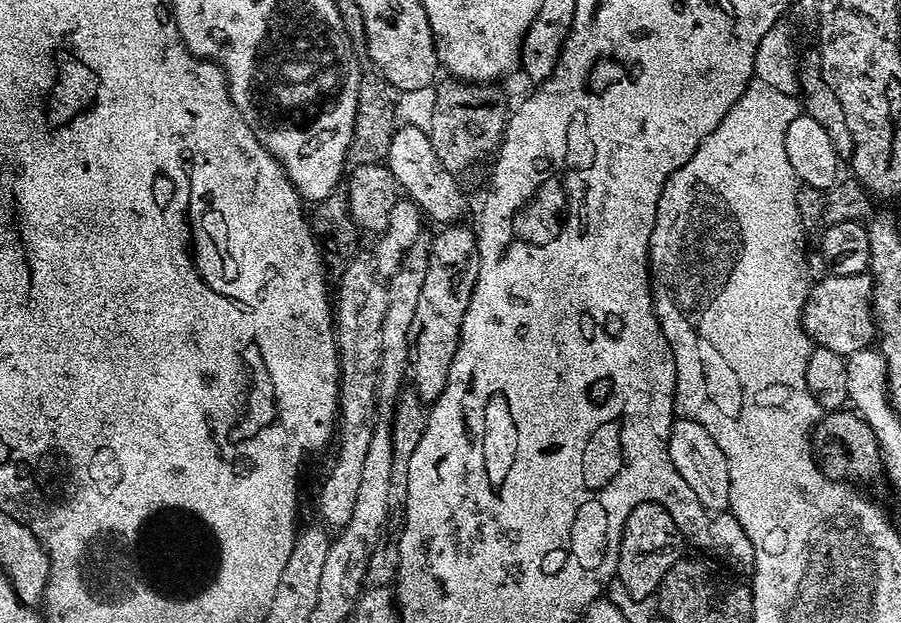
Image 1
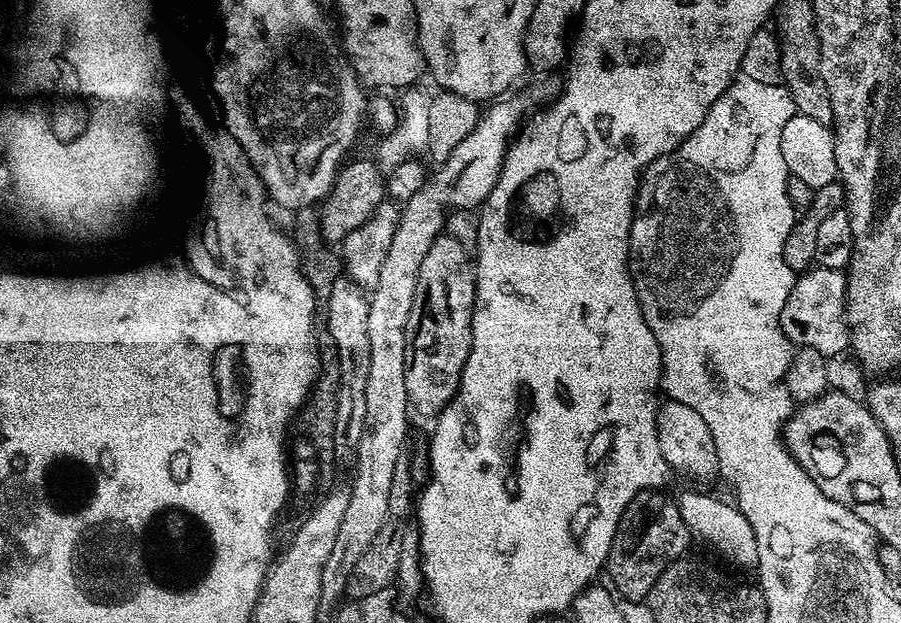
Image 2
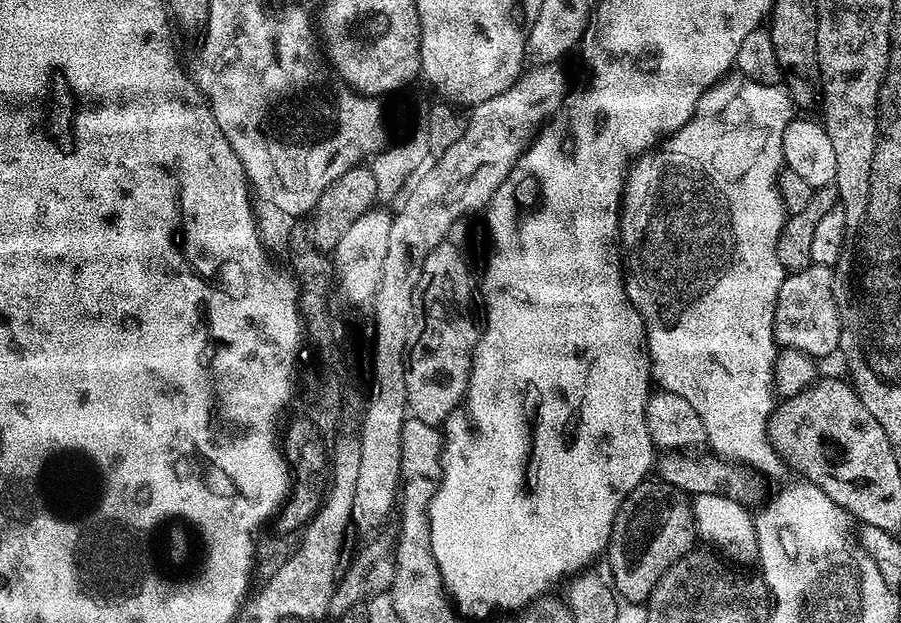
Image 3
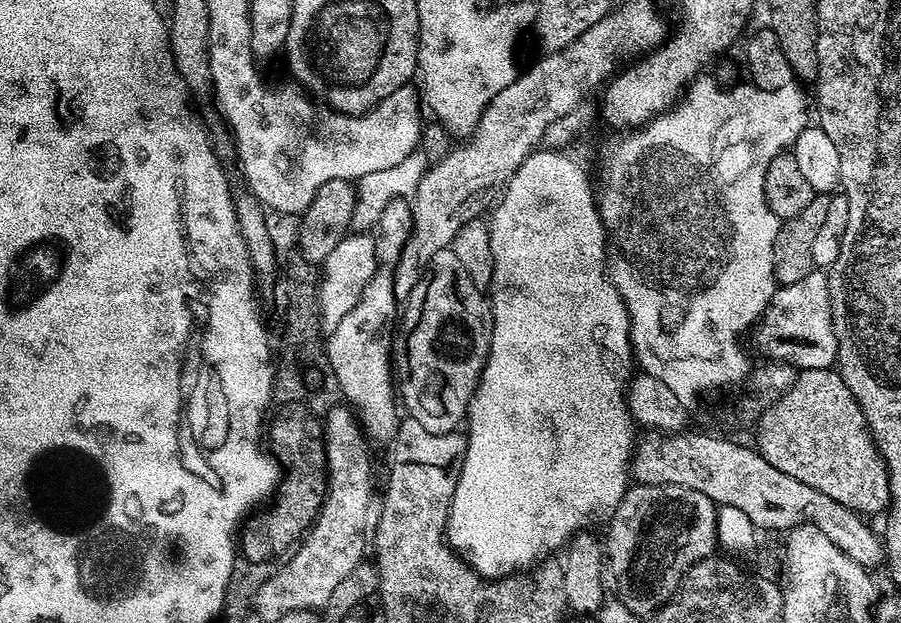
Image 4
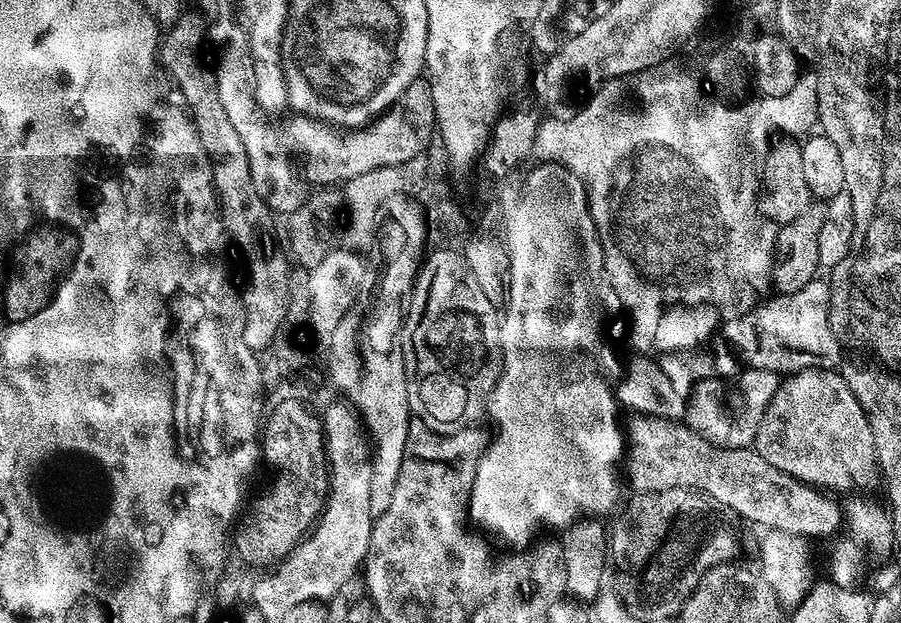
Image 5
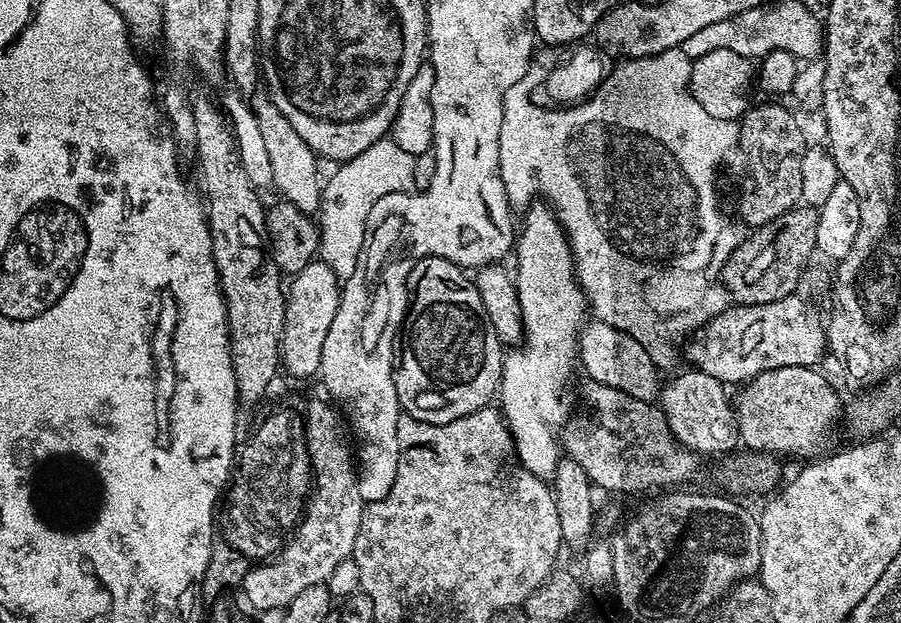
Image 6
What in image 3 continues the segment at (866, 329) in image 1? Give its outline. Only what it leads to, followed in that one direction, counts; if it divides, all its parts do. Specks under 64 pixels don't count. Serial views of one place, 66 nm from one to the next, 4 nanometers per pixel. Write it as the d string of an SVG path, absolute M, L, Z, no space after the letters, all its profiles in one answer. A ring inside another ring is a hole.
M826 264L808 267L785 275L776 299L774 339L780 348L797 348L813 358L828 356L840 347L840 314L836 310L834 272Z

